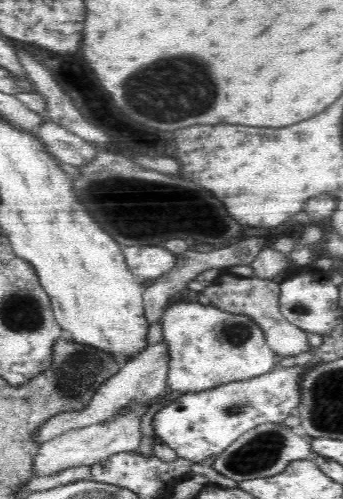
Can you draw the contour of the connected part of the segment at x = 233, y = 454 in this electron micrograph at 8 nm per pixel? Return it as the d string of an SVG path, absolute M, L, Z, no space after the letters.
M263 423L242 434L231 446L215 456L211 468L237 483L245 482L254 478L275 476L283 472L289 462L309 459L312 453L309 437L298 435L284 423Z

